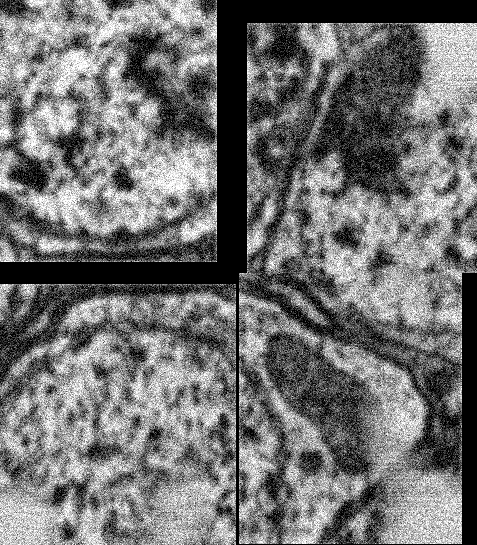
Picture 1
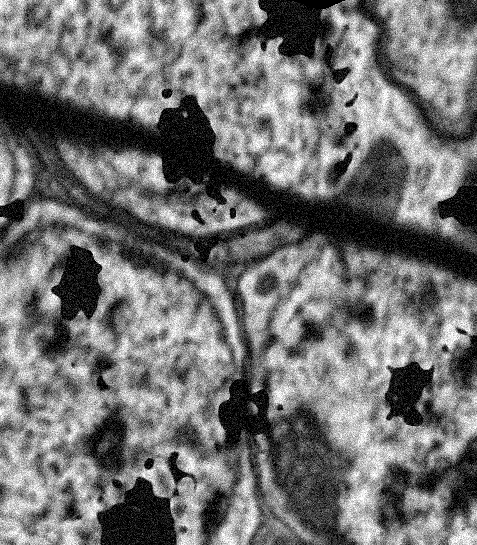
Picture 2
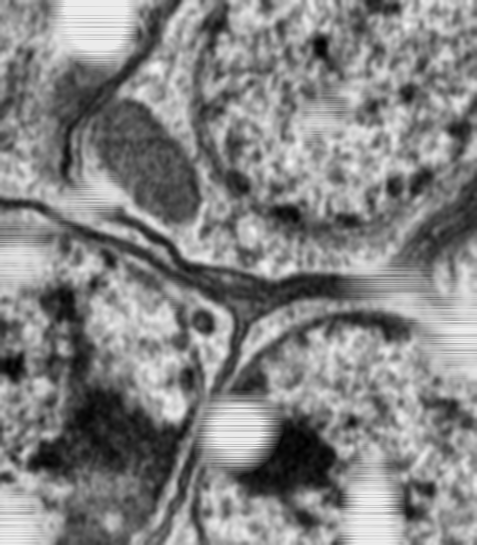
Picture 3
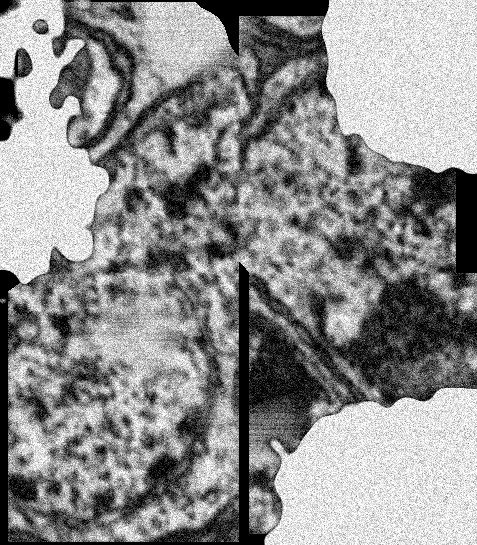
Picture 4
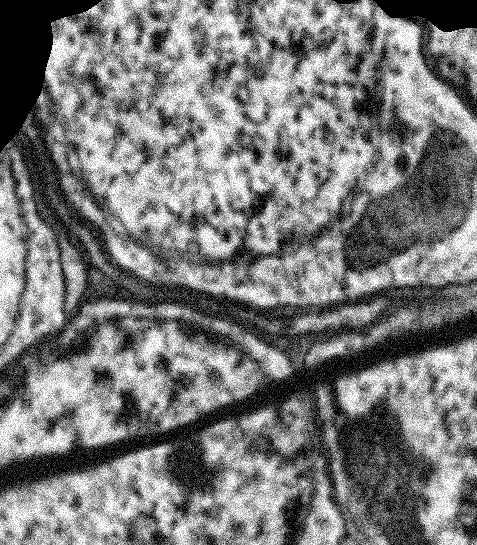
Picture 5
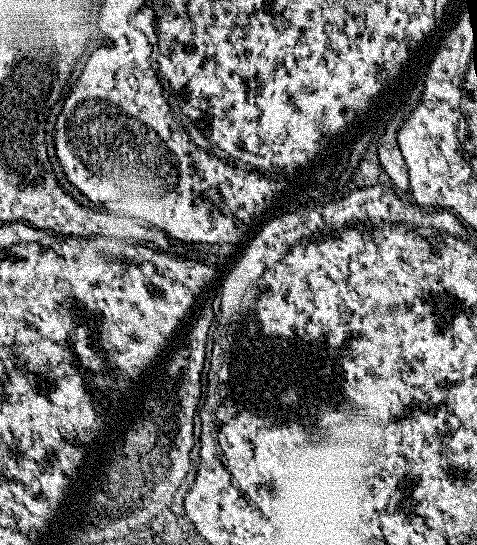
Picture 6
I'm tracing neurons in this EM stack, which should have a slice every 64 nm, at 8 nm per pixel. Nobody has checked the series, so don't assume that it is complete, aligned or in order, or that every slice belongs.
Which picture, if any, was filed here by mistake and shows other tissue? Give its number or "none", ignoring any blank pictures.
none

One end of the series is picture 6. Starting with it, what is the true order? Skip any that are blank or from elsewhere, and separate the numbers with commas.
6, 3, 4, 1, 5, 2

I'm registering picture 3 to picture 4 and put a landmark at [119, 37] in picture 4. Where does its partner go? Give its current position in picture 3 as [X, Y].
[50, 133]

